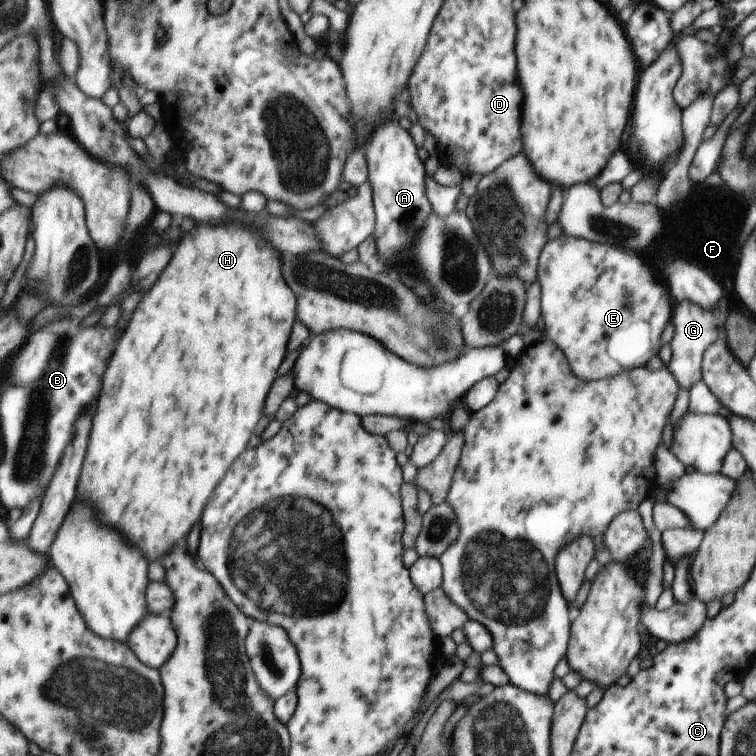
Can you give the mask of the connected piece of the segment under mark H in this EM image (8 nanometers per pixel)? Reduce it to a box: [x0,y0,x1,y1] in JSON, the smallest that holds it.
[77,226,298,560]

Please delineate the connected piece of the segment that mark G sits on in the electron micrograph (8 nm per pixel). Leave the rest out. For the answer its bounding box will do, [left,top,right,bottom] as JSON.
[665,296,730,390]

